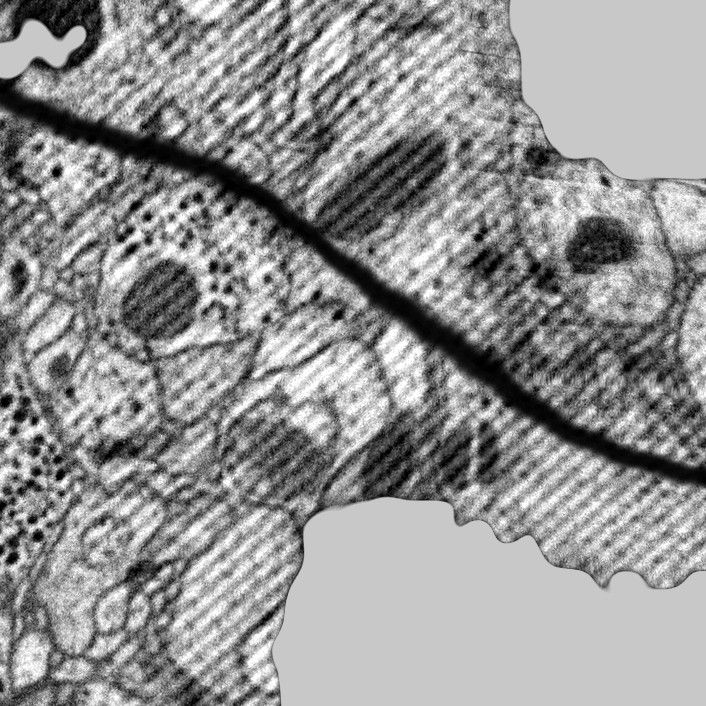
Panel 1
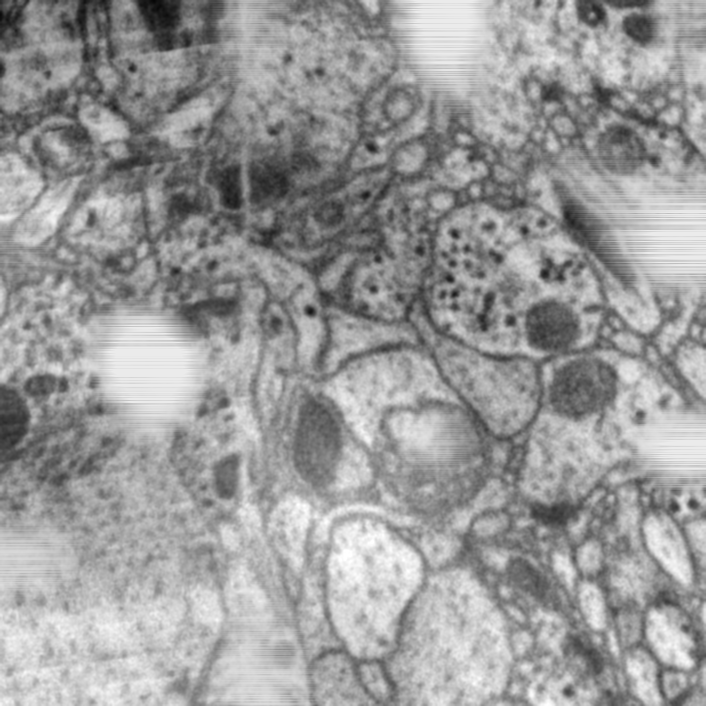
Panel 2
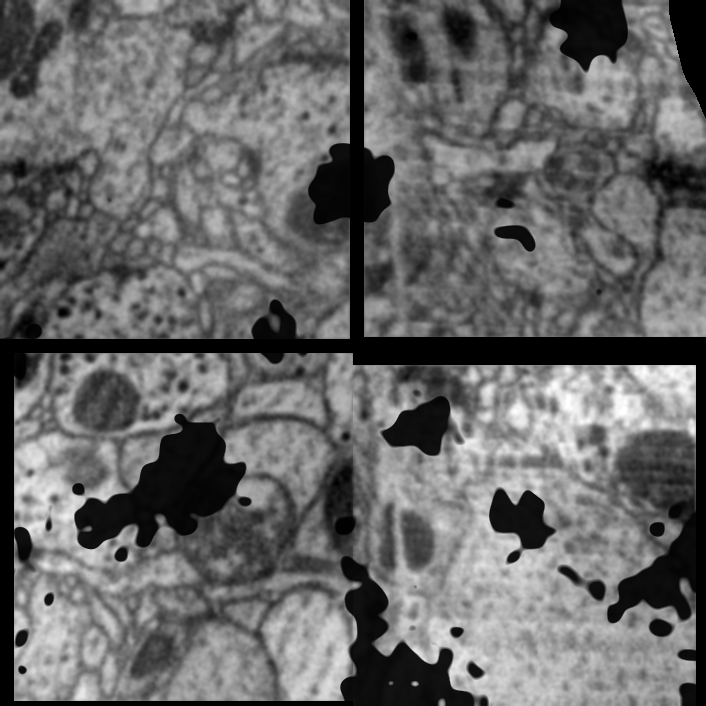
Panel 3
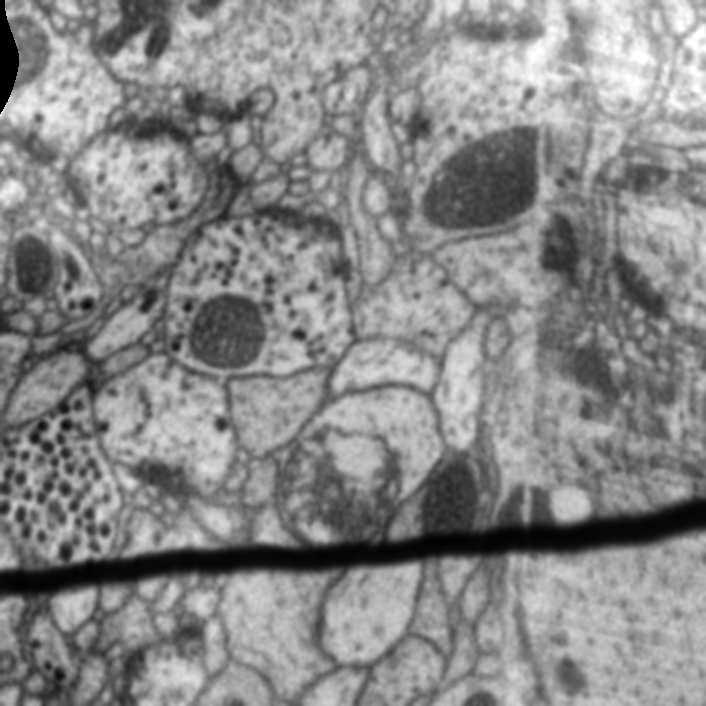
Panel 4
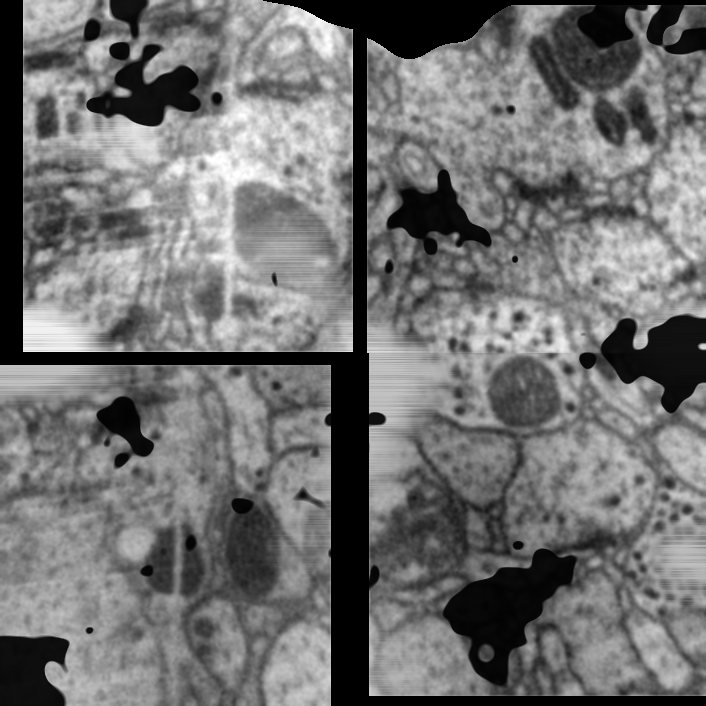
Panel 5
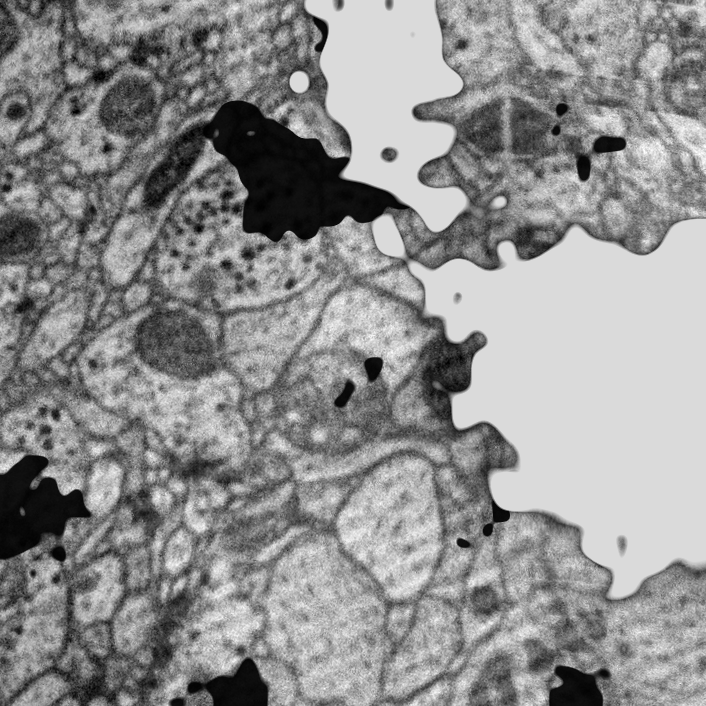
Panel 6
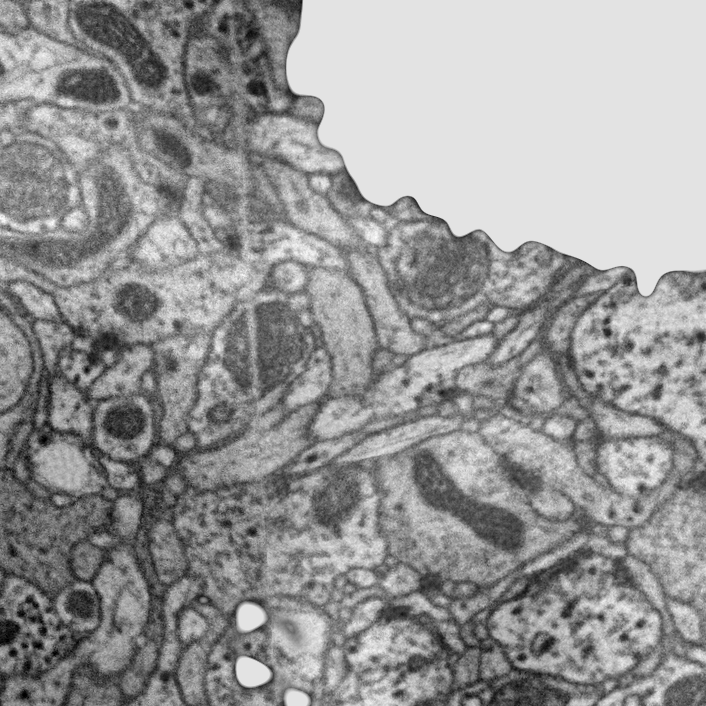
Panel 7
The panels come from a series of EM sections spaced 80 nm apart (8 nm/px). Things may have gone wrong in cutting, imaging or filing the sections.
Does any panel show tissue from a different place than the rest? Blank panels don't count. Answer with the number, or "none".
7

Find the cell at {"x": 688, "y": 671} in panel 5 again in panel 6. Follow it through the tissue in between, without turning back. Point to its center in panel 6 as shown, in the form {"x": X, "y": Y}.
{"x": 107, "y": 479}

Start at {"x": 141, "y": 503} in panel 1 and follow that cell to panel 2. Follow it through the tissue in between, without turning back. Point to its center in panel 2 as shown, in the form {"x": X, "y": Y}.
{"x": 630, "y": 577}

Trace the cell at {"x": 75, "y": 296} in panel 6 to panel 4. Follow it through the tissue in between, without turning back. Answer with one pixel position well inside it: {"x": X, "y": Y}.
{"x": 50, "y": 383}

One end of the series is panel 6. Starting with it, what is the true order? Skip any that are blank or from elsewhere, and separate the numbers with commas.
6, 2, 3, 5, 4, 1

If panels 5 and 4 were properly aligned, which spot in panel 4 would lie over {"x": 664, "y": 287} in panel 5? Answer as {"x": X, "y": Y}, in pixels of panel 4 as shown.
{"x": 93, "y": 197}

